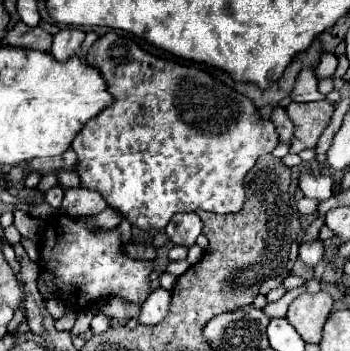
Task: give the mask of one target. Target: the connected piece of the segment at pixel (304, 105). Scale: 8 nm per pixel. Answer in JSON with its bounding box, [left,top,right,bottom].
[286,100,334,154]

